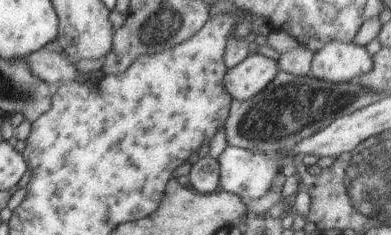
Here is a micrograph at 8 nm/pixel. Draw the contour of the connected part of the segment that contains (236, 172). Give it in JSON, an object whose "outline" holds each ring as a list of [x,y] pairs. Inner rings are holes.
{"outline":[[[228,144],[218,157],[219,189],[240,196],[244,202],[261,198],[282,167],[292,163],[290,159],[283,159],[279,153],[257,153]]]}

